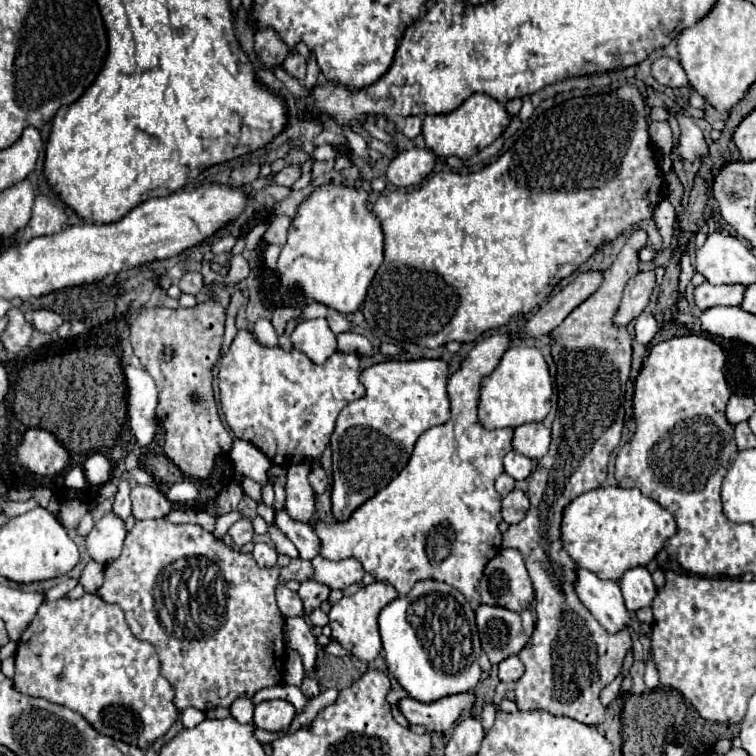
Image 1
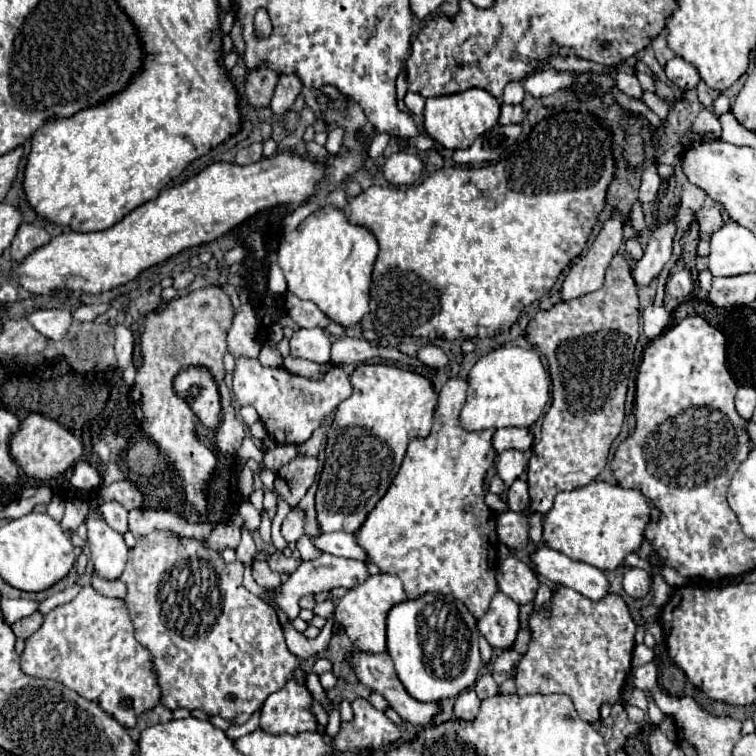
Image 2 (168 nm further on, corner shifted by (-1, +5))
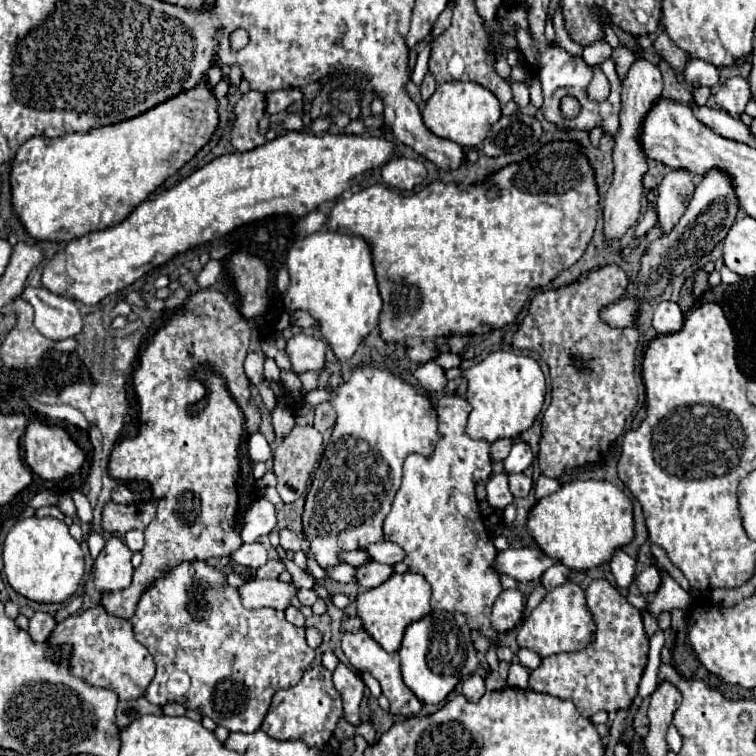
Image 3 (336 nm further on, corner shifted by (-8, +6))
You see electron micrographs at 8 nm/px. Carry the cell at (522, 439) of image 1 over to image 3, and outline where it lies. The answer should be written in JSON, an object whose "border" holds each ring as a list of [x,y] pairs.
{"border":[[[500,438],[500,440],[492,442],[492,446],[490,446],[492,458],[494,458],[494,460],[504,460],[504,458],[508,456],[508,452],[510,452],[512,444],[514,444],[514,440],[512,440],[512,438]]]}

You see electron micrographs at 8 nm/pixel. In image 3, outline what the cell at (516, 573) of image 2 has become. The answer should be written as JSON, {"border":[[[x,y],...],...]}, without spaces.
{"border":[[[556,564],[556,566],[548,568],[548,570],[542,574],[540,584],[542,584],[546,590],[552,590],[552,588],[564,584],[564,582],[568,580],[568,574],[570,574],[570,570],[568,570],[564,564]]]}

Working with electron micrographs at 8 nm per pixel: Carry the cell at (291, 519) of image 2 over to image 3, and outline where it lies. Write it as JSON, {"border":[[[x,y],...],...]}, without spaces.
{"border":[[[284,528],[280,530],[280,546],[288,552],[298,552],[302,550],[302,544],[304,544],[304,538],[300,534],[294,534],[292,530]]]}

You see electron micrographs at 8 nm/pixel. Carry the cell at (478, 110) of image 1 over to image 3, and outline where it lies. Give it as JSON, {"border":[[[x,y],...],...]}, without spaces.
{"border":[[[474,82],[440,84],[426,102],[426,108],[422,110],[424,124],[430,132],[440,138],[448,138],[464,148],[478,148],[500,116],[500,102],[496,100],[496,96],[488,88]]]}

